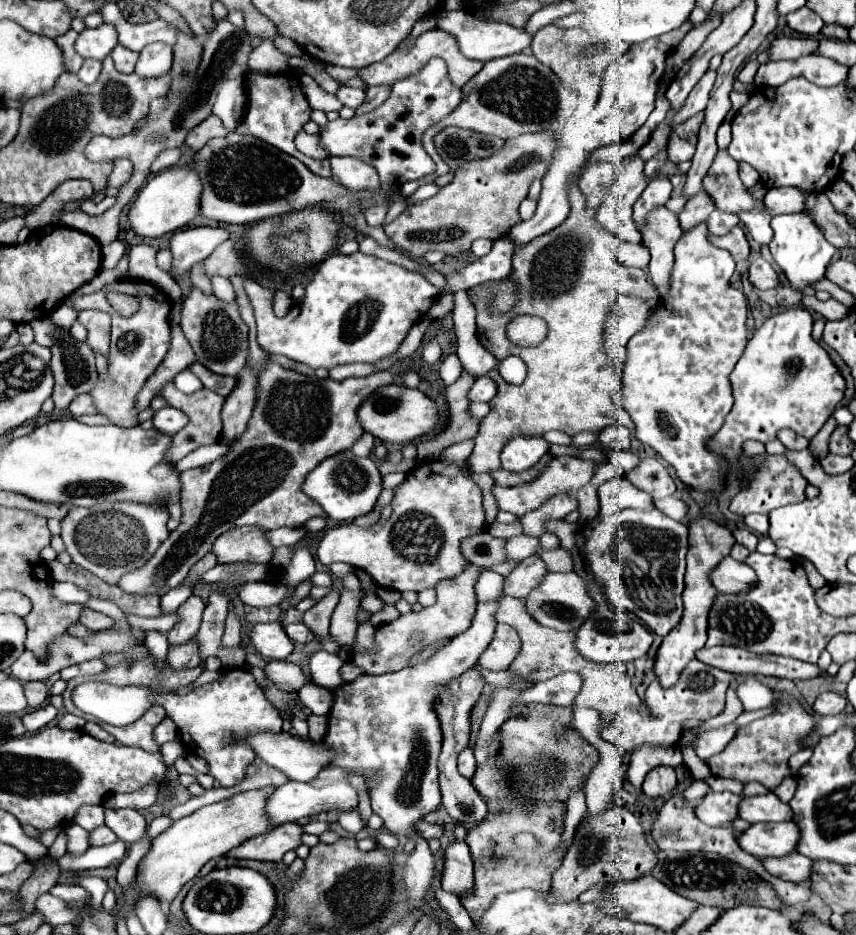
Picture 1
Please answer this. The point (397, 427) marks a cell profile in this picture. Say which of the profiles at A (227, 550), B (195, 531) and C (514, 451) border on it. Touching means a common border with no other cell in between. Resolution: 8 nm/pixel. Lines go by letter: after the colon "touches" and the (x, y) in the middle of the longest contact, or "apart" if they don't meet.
A: apart
B: touches (366, 399)
C: apart

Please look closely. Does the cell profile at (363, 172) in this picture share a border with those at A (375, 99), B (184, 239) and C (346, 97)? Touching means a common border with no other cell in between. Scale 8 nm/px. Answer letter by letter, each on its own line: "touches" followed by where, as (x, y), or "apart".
A: apart
B: apart
C: apart

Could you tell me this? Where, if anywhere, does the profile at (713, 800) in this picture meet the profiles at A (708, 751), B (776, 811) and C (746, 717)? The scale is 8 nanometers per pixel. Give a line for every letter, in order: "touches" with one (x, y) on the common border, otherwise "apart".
A: apart
B: touches (738, 808)
C: apart

